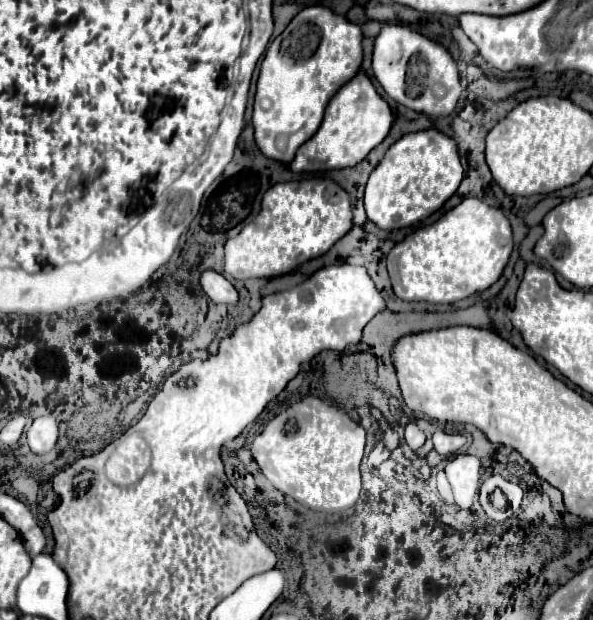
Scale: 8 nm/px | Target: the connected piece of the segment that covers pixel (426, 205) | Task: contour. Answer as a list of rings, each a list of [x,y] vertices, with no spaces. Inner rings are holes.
[[[434,128],[404,134],[388,148],[368,178],[364,194],[368,220],[384,230],[414,226],[442,208],[444,202],[458,190],[462,178],[464,168],[460,164],[456,142],[450,136]]]

